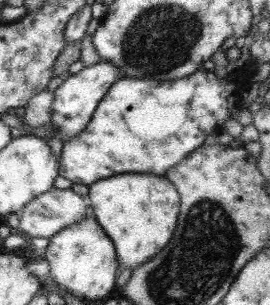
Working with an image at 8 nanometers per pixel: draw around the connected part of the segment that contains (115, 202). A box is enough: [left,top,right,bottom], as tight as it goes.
[90,173,180,267]

